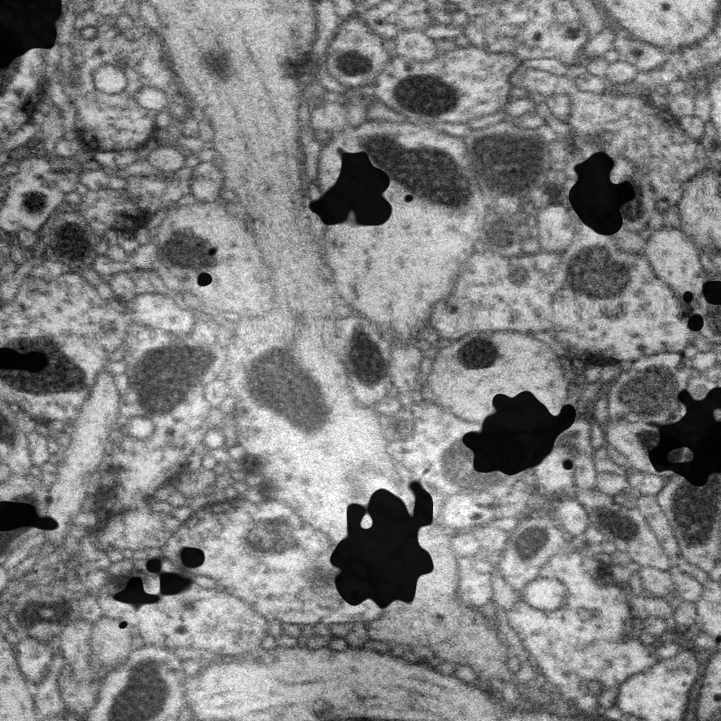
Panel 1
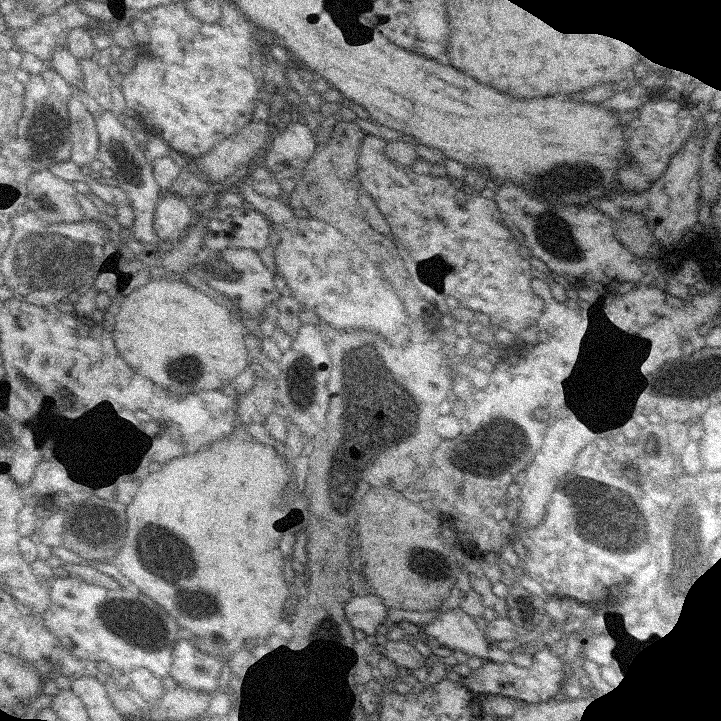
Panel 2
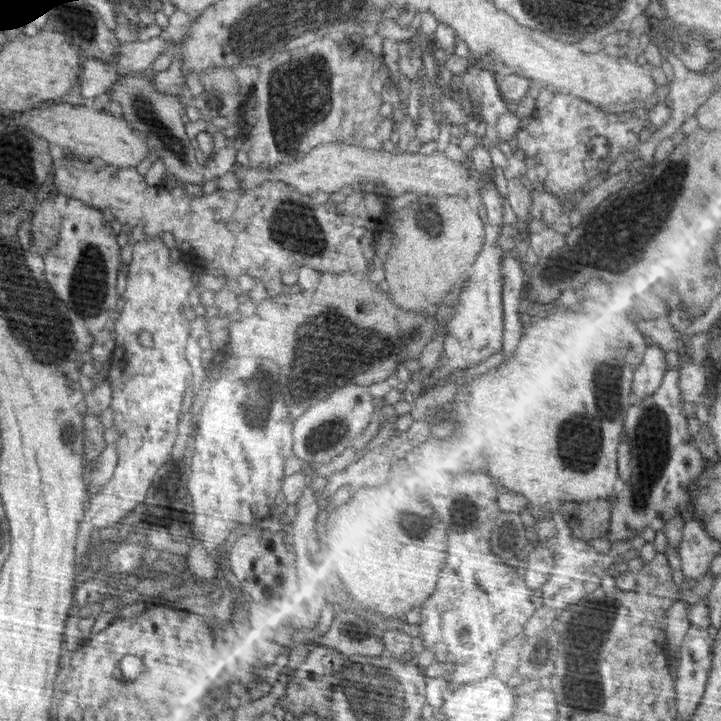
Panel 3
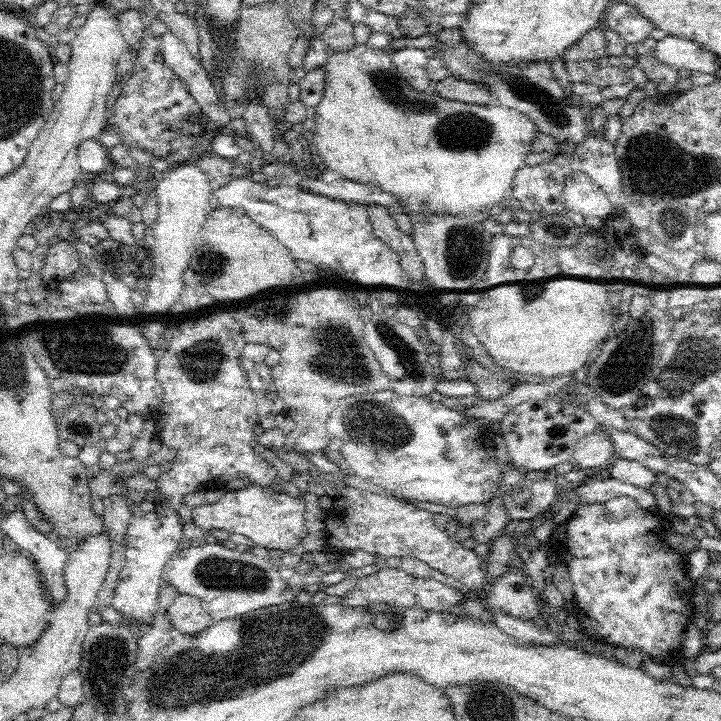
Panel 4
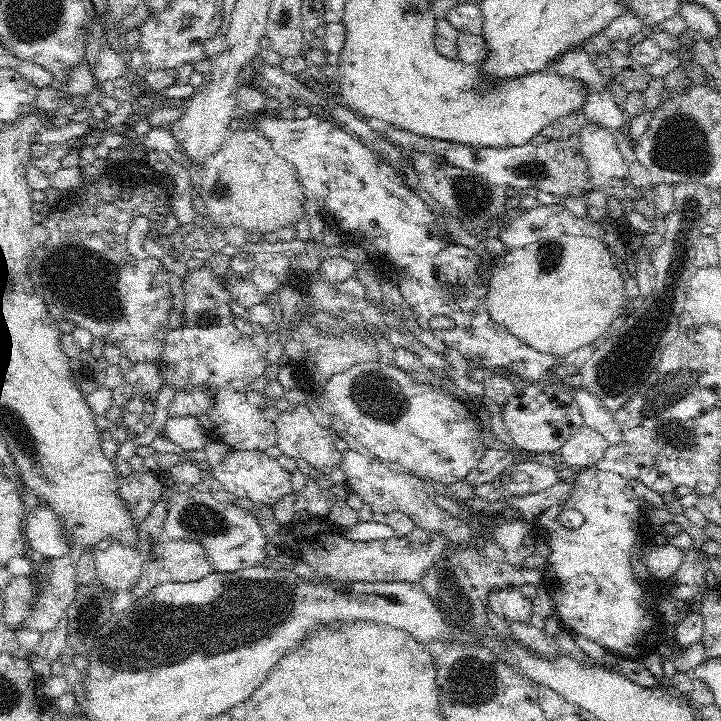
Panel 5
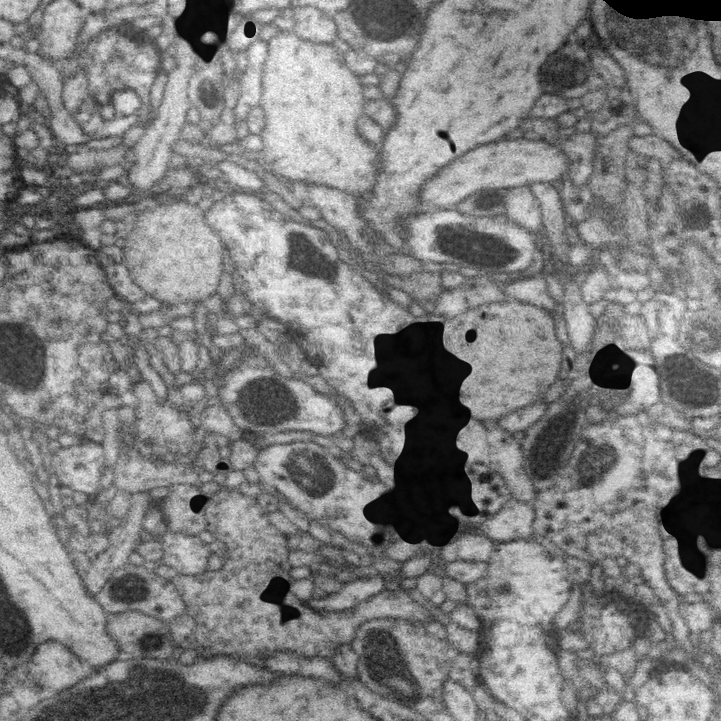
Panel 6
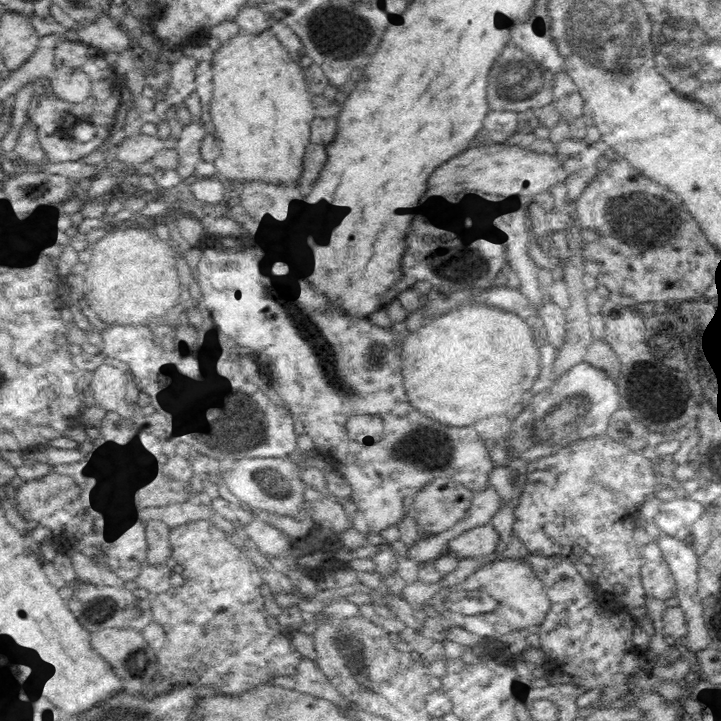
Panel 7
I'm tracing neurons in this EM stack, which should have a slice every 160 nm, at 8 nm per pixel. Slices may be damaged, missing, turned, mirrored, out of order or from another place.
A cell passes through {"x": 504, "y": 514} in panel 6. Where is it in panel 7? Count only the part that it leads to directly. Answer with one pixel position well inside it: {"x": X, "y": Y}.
{"x": 482, "y": 542}

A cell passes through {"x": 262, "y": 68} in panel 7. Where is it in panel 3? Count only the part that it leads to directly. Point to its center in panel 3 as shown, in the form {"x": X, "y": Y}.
{"x": 548, "y": 416}

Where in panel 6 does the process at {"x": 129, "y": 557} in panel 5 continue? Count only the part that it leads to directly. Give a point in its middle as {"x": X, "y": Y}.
{"x": 52, "y": 665}

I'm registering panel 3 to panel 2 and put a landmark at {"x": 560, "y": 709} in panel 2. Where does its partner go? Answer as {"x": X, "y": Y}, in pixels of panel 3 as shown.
{"x": 484, "y": 39}

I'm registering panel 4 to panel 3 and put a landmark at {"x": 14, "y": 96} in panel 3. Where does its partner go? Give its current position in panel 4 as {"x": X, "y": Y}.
{"x": 48, "y": 637}

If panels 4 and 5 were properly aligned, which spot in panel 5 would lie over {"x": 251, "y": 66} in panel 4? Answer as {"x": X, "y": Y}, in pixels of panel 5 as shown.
{"x": 285, "y": 4}

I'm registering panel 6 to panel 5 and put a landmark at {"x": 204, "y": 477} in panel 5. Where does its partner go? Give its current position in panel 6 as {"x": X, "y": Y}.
{"x": 139, "y": 556}

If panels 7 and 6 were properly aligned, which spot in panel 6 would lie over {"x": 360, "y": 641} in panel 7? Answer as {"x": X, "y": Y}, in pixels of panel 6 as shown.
{"x": 385, "y": 625}

